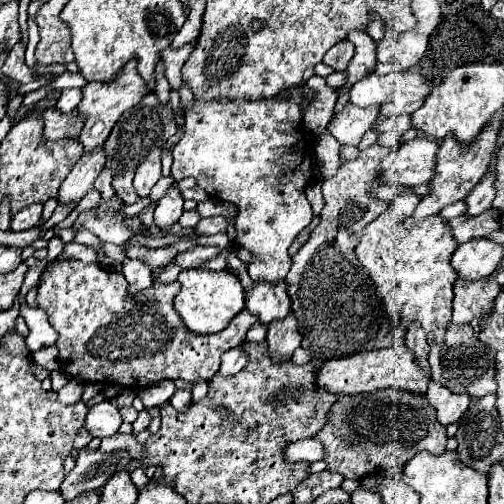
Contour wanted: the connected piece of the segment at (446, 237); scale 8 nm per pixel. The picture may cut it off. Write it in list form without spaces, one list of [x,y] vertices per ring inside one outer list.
[[[410,190],[396,194],[390,206],[364,228],[362,240],[356,246],[356,256],[362,268],[368,272],[384,310],[394,314],[396,322],[404,330],[418,320],[418,324],[430,336],[430,342],[442,344],[446,326],[452,320],[452,288],[458,276],[450,266],[450,258],[458,244],[452,238],[452,230],[440,216],[430,216],[412,230],[402,226],[404,218],[416,208],[418,200],[420,196]]]

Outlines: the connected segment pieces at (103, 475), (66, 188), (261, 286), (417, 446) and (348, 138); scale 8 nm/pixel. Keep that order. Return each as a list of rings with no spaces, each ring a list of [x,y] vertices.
[[[83,448],[76,458],[74,470],[66,474],[64,482],[60,484],[60,490],[66,500],[72,500],[88,490],[98,490],[110,476],[114,476],[122,468],[128,468],[130,462],[132,458],[128,450],[114,450],[103,454],[98,449]]]
[[[102,148],[84,154],[78,164],[72,168],[72,172],[66,176],[66,180],[60,186],[58,202],[60,204],[72,204],[80,202],[92,188],[98,178],[98,174],[104,168],[106,158],[102,158]]]
[[[256,282],[252,292],[246,296],[246,310],[258,316],[258,322],[264,326],[270,326],[274,320],[284,320],[290,314],[286,282],[278,282],[278,286]]]
[[[394,388],[338,398],[326,414],[324,428],[314,438],[324,446],[328,470],[354,480],[404,466],[422,450],[430,454],[442,454],[446,450],[446,428],[436,422],[434,408],[426,402],[426,396]]]
[[[346,104],[336,118],[330,122],[330,134],[340,142],[340,146],[358,146],[364,132],[370,130],[370,126],[378,118],[378,108],[358,108],[354,104]]]

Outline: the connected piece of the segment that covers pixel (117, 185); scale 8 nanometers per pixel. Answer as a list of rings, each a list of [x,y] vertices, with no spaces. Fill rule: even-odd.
[[[118,174],[118,178],[112,180],[112,188],[126,204],[136,204],[140,200],[140,196],[134,192],[132,186],[132,174]]]

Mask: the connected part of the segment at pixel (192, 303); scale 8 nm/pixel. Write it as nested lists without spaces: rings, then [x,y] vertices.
[[[182,270],[178,274],[180,292],[174,298],[174,310],[182,318],[184,326],[194,334],[214,334],[224,330],[228,322],[244,308],[244,288],[234,274],[206,272],[206,270]]]

